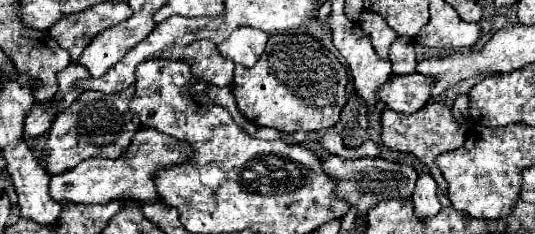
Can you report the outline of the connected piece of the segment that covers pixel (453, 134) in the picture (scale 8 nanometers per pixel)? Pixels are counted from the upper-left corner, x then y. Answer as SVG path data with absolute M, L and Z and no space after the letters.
M426 103L420 111L416 111L412 115L404 115L404 113L386 109L384 117L382 117L382 143L390 149L416 155L422 163L428 165L428 169L432 171L432 177L438 181L440 189L446 189L446 183L434 163L434 157L440 153L452 151L454 147L460 147L464 143L464 139L466 139L464 127L460 127L456 123L456 119L452 117L452 111L442 103Z

